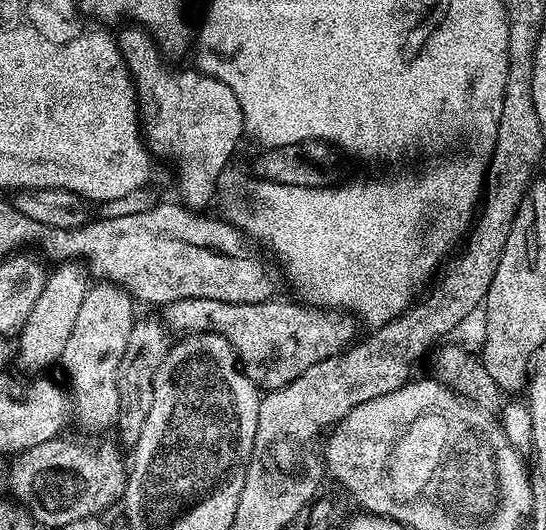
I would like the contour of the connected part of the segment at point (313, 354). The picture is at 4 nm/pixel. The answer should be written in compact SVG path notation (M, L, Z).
M190 298L163 305L162 319L164 327L172 334L208 332L220 335L236 352L236 357L245 375L256 383L256 387L261 390L271 390L294 382L296 378L306 374L310 366L331 356L339 356L357 339L356 327L358 324L349 313L330 308L314 308L303 302L293 302L291 299L290 301L280 299L273 298L253 304L234 304L214 302L210 298Z

